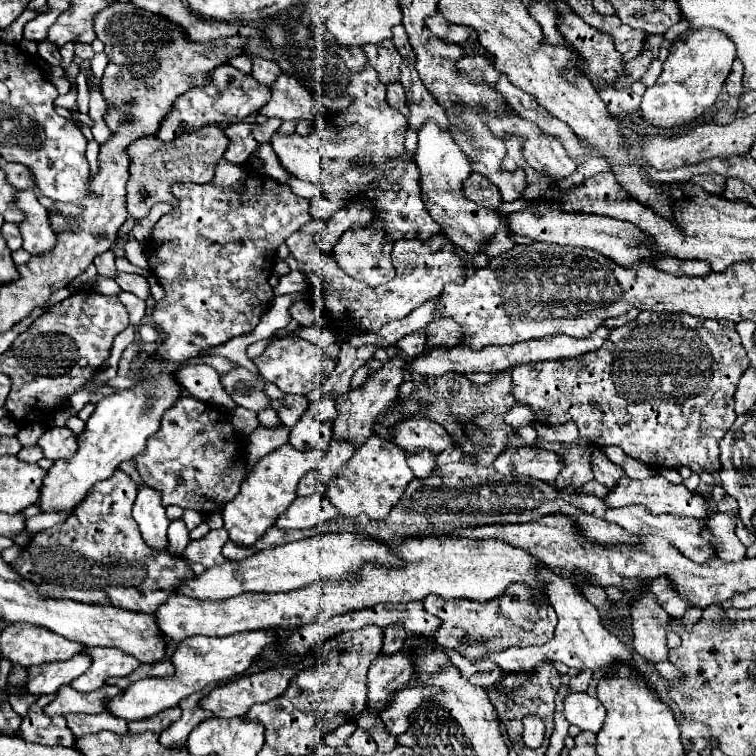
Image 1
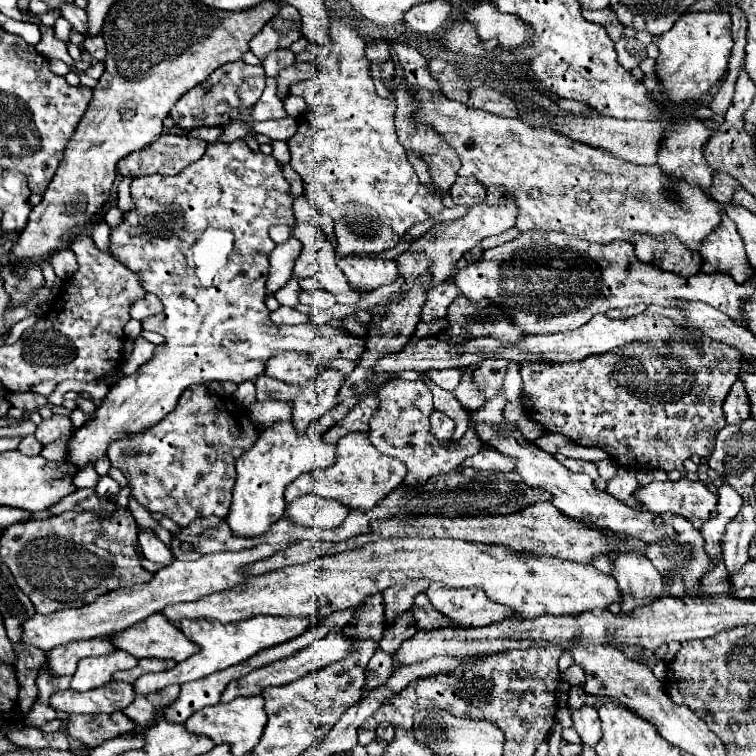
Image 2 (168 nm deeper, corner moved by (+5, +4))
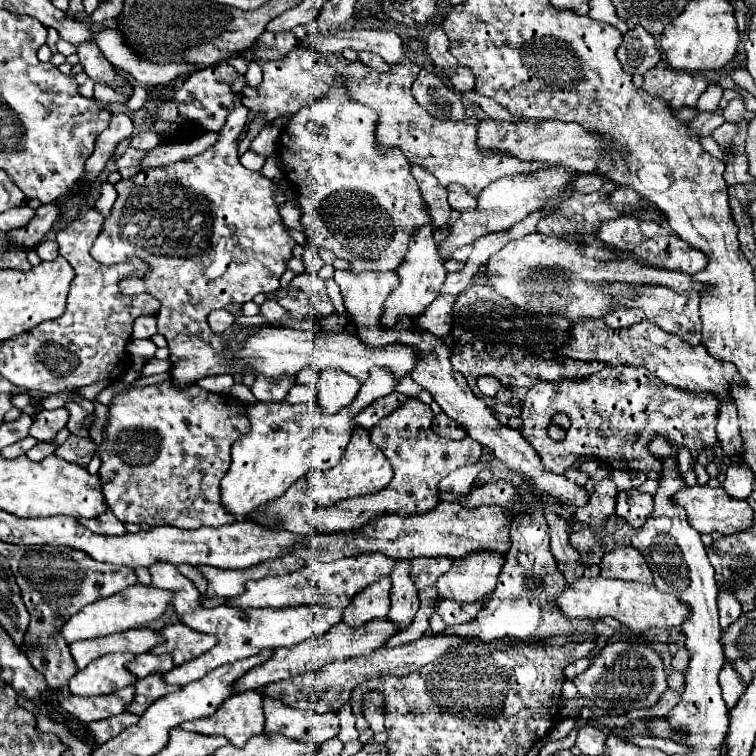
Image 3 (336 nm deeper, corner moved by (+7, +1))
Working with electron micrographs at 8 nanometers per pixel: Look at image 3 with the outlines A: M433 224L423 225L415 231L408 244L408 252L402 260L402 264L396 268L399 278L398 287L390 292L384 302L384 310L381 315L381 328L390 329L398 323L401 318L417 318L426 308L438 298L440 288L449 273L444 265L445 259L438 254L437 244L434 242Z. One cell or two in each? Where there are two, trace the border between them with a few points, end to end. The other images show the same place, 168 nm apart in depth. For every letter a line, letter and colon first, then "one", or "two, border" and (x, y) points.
A: one

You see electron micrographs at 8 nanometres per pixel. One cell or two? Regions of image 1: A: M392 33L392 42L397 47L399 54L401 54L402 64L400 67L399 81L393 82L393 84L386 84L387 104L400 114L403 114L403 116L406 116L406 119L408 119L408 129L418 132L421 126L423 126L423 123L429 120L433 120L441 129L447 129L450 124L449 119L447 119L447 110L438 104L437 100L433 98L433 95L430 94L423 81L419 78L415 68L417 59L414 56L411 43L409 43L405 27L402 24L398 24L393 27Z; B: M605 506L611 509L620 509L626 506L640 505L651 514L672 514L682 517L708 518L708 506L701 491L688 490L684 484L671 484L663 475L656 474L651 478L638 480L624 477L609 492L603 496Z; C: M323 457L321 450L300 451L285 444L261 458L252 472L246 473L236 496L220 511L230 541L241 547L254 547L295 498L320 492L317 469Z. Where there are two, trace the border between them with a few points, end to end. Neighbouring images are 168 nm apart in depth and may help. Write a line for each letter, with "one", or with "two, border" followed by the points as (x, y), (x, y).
A: two, border (399, 80), (409, 111), (408, 118)
B: one
C: two, border (316, 470), (310, 470), (299, 481), (296, 487), (296, 494), (298, 496)

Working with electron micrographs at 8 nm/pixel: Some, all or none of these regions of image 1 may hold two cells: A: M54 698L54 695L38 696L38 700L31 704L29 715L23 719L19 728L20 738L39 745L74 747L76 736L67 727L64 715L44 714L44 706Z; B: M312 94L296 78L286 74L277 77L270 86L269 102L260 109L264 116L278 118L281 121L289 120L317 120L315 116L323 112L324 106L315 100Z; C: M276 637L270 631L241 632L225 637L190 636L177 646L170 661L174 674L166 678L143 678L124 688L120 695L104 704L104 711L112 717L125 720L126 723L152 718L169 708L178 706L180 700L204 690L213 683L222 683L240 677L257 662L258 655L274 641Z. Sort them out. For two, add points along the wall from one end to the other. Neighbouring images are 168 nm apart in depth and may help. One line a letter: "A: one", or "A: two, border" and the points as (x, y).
A: one
B: one
C: one

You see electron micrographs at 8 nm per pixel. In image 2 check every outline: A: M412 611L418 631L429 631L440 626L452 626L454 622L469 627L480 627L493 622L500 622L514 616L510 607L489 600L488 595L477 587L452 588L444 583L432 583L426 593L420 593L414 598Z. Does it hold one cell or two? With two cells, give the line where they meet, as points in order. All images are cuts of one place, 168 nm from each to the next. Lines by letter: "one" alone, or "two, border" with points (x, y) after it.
A: two, border (426, 593), (425, 595), (432, 606), (452, 619)

